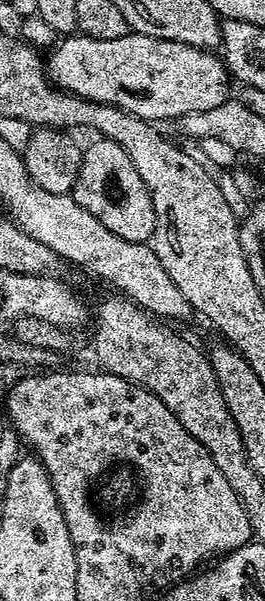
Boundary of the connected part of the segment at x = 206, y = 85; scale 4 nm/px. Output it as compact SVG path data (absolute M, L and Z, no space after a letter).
M72 34L61 40L64 41L57 46L56 53L53 54L52 60L50 56L48 68L51 79L55 81L61 89L64 89L71 95L83 96L84 99L98 104L114 104L118 108L127 109L127 111L131 112L133 116L137 116L140 120L157 122L156 120L172 120L175 116L188 116L191 112L193 112L193 114L209 112L210 110L214 110L214 106L222 106L230 98L230 92L228 92L228 72L224 69L223 62L216 57L217 53L215 51L195 48L189 44L182 44L177 40L159 40L153 36L142 36L139 34L129 34L114 40L95 40L83 34Z

